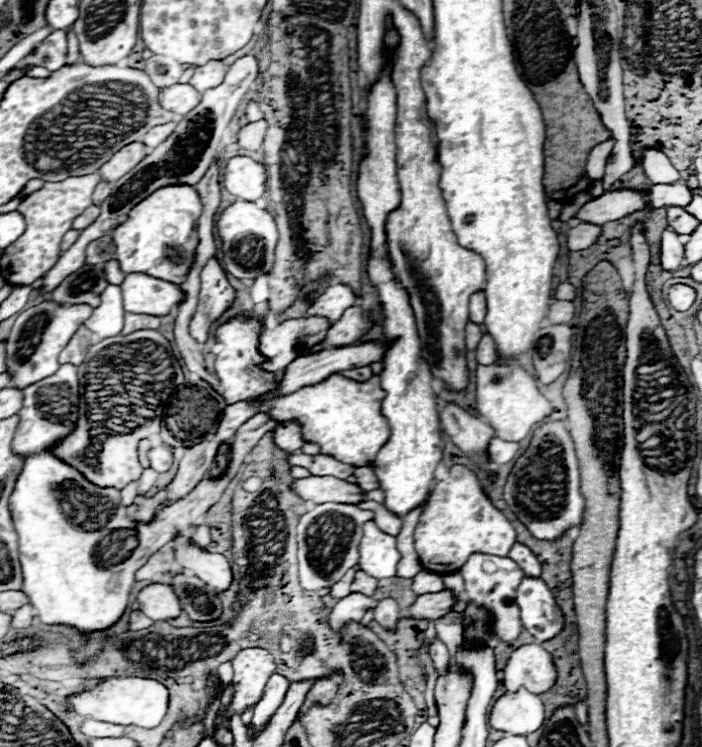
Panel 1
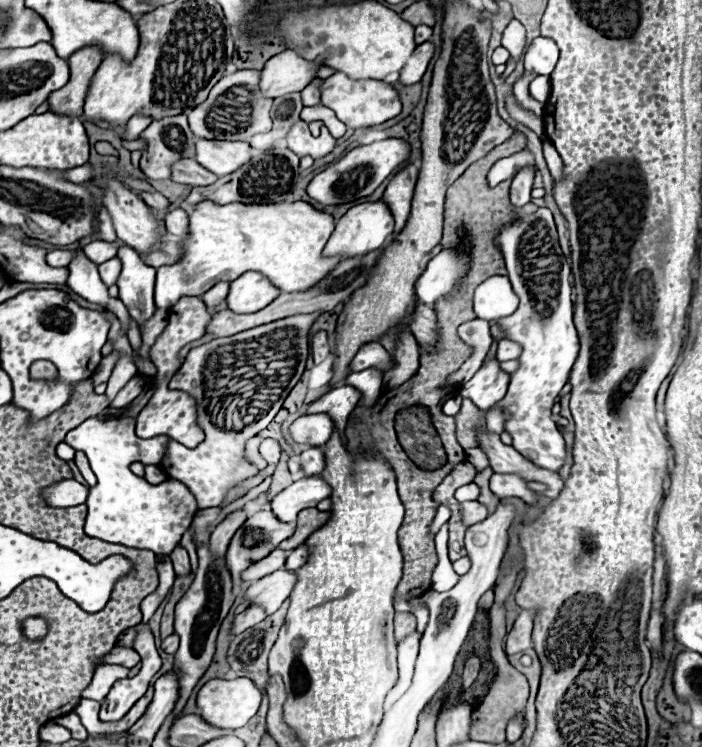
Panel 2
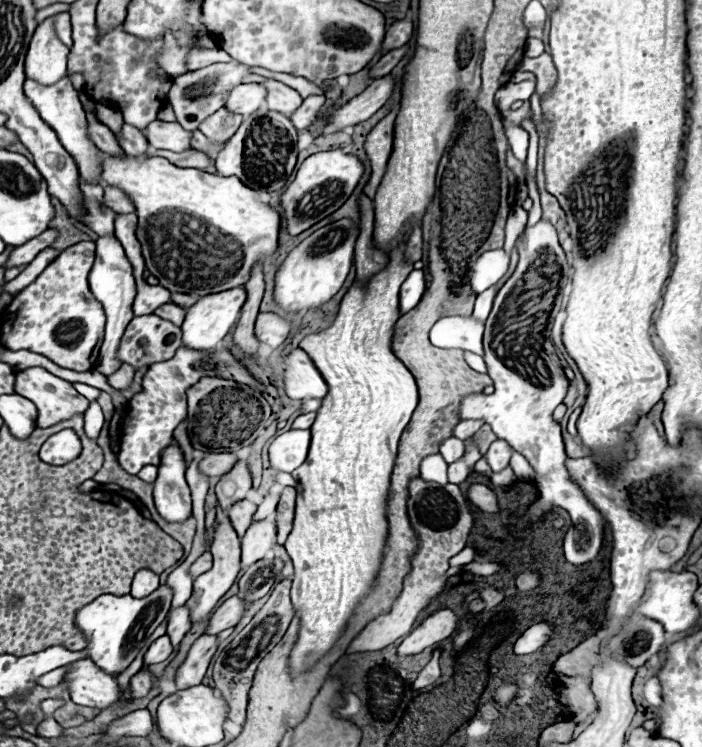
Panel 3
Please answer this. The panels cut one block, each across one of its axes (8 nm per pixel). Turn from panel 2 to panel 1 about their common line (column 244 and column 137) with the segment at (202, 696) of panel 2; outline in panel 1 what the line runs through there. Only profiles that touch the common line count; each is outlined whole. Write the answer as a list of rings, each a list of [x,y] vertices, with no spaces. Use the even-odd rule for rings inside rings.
[[[112,676],[112,678],[104,678],[104,680],[96,682],[94,688],[72,694],[68,698],[68,702],[74,712],[94,718],[94,720],[120,724],[120,726],[136,724],[142,728],[154,728],[160,724],[160,720],[164,718],[164,714],[168,710],[168,690],[166,690],[166,686],[158,684],[156,680]]]

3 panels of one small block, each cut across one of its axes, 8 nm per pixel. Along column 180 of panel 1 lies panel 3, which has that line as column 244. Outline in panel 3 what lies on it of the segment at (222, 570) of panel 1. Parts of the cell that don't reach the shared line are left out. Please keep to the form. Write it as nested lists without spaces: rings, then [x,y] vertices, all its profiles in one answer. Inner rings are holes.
[[[266,518],[266,520],[260,520],[260,522],[254,522],[244,538],[242,538],[242,566],[252,566],[256,560],[262,560],[266,556],[266,552],[276,544],[276,522],[272,518]]]

